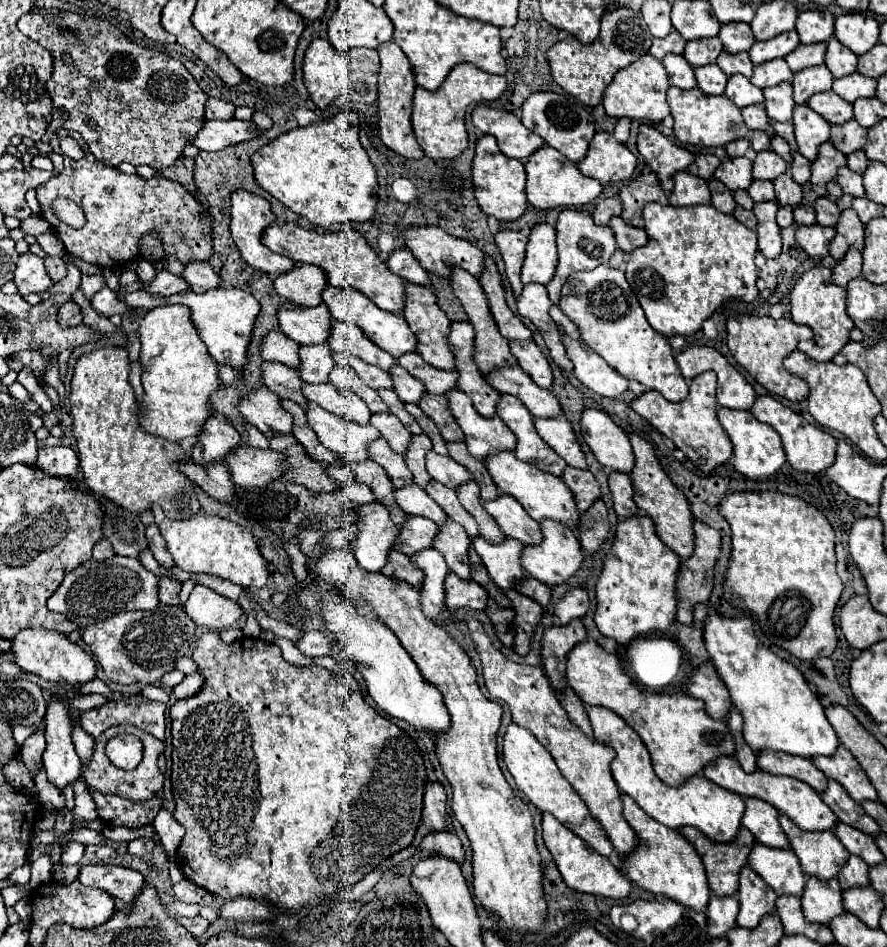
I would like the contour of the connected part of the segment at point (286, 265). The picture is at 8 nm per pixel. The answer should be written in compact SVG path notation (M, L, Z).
M236 190L232 192L232 208L230 208L230 214L232 214L232 222L230 222L230 232L232 232L232 238L236 242L236 246L240 248L240 254L244 258L244 262L248 262L250 266L266 272L268 276L280 276L284 272L290 272L296 264L290 262L286 256L282 254L274 254L270 252L270 248L266 248L262 244L262 234L268 226L274 224L276 216L272 214L270 210L270 202L262 196L256 196L252 192L246 192L246 190Z

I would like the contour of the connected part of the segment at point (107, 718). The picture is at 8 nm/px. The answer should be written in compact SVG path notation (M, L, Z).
M130 698L124 702L106 702L98 708L80 712L80 726L94 740L114 724L134 724L136 728L152 734L158 740L164 738L164 710L160 702L146 702L140 698Z

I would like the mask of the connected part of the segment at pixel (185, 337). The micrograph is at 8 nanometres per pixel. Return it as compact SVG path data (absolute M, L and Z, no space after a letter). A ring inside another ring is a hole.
M182 304L152 308L138 326L140 332L140 364L142 364L142 428L168 438L182 440L198 436L202 426L212 416L212 394L220 388L218 364L208 354L194 322L190 308Z

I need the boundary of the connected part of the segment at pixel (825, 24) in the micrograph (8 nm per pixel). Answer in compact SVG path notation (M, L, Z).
M806 10L798 14L796 32L802 44L828 42L834 36L834 16L828 10Z

